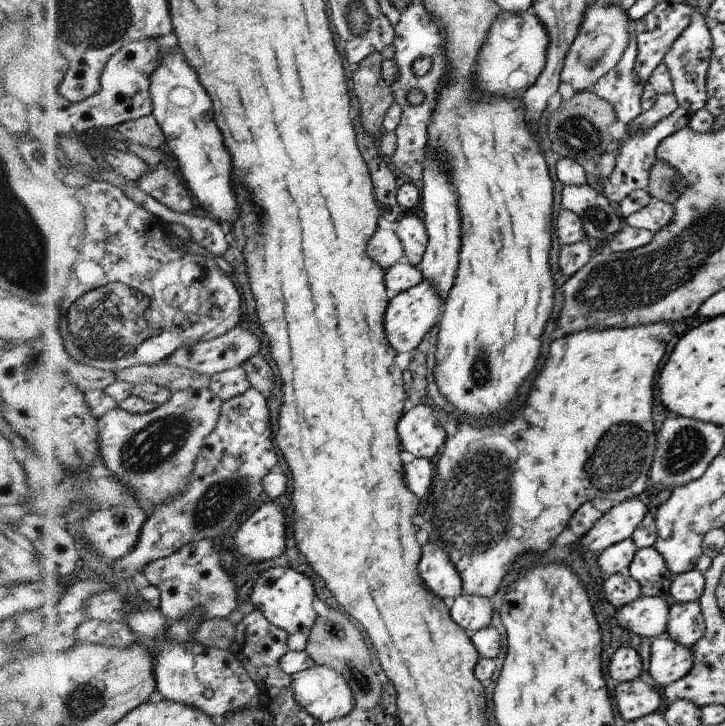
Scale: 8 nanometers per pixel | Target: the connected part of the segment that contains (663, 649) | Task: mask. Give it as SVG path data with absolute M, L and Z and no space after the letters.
M662 633L650 647L650 676L659 687L668 687L693 670L693 656L691 649L675 643L668 633Z

